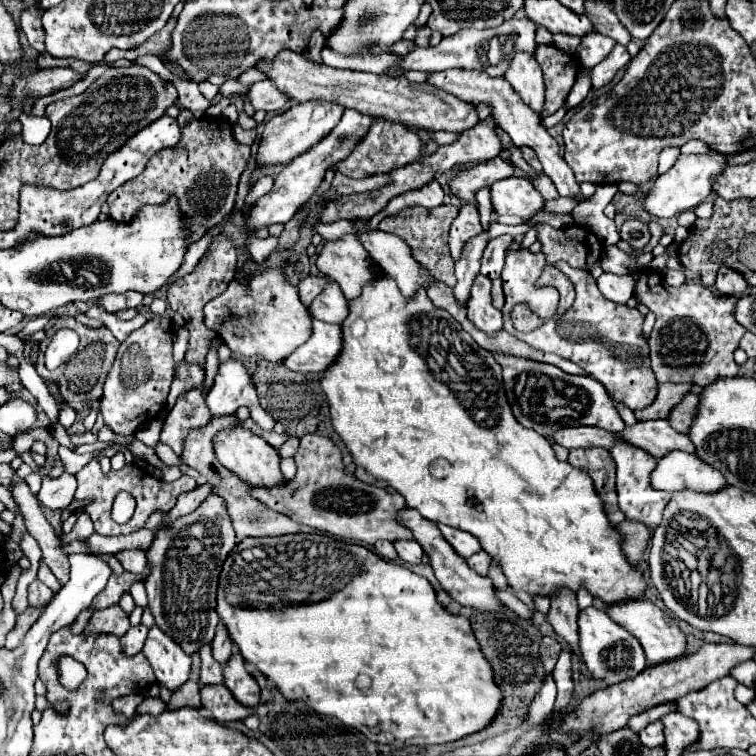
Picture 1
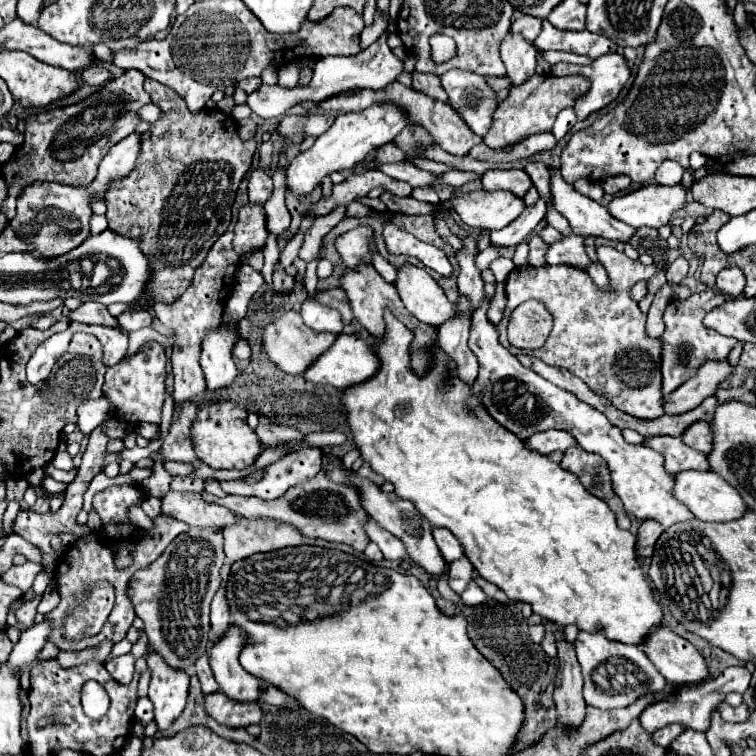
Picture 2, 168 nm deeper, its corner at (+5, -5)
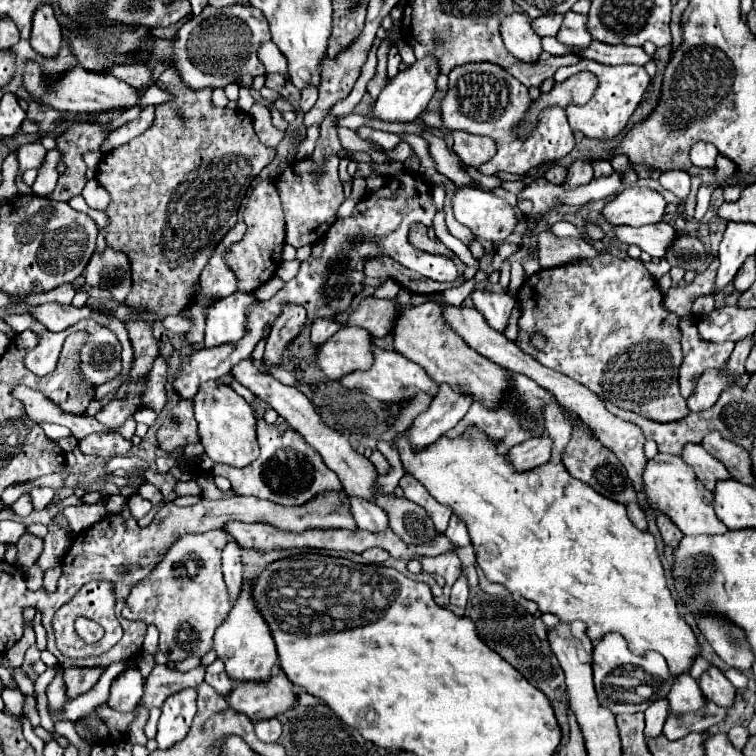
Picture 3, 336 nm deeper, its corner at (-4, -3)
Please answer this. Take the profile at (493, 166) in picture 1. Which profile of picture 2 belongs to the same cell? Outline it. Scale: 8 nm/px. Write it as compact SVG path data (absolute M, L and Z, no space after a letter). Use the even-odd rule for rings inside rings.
M488 170L482 174L482 190L510 190L518 196L524 196L530 186L532 180L524 170Z

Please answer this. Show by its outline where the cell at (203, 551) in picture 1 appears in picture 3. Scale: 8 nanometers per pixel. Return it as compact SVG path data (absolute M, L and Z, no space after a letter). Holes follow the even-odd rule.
M225 530L179 538L159 566L151 570L145 582L139 582L131 590L125 602L121 616L157 626L159 648L171 662L185 660L187 656L205 656L213 648L213 634L217 626L233 608L219 562L219 554L225 544Z

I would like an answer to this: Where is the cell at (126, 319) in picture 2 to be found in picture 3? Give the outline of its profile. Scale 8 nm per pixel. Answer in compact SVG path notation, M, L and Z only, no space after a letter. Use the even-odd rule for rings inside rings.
M175 314L175 316L167 316L163 320L163 326L175 334L187 334L191 330L191 320L185 314Z

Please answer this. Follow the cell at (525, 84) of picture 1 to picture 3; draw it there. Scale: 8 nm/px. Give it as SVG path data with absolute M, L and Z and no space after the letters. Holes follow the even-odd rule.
M513 12L501 20L501 38L511 54L515 58L525 60L525 62L535 62L539 54L543 52L541 48L541 38L533 32L529 24L529 16L523 12Z

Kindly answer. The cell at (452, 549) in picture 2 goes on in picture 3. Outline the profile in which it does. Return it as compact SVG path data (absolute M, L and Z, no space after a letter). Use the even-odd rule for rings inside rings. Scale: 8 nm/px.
M457 514L451 516L449 528L447 528L445 536L451 538L451 542L455 542L455 546L459 546L459 548L463 548L463 546L467 546L471 542L469 532L467 532L467 526L465 526L465 522Z

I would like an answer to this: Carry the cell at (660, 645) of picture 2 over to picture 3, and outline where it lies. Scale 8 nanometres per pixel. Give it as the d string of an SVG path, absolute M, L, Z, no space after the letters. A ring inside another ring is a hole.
M711 666L701 678L699 678L699 688L705 694L707 700L715 702L717 706L731 708L735 702L735 686L723 676L723 672L715 666Z

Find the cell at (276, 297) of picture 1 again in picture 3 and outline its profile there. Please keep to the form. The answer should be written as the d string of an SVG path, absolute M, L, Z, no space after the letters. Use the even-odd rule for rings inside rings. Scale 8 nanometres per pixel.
M341 328L327 344L319 346L317 366L331 380L357 370L369 370L373 366L373 336L363 328Z

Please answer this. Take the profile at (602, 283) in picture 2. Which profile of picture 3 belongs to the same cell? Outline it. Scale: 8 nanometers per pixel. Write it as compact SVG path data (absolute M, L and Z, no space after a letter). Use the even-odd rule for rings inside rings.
M543 230L537 236L539 242L539 266L557 268L573 260L595 258L599 252L585 238L557 238L549 230Z

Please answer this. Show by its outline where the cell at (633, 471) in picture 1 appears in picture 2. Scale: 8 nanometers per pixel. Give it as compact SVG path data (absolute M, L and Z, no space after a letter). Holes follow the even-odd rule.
M484 284L484 292L486 292L486 298L472 312L472 328L470 328L468 346L480 362L478 382L474 384L474 388L482 392L482 386L484 386L482 400L488 412L494 416L494 420L498 420L504 428L508 428L522 440L528 440L532 434L544 432L550 428L570 432L584 450L600 454L608 462L608 468L612 472L612 488L616 496L622 500L626 514L638 520L656 520L662 528L668 528L674 522L692 518L692 512L670 496L672 476L662 468L662 454L654 452L652 448L644 448L642 444L628 444L622 438L622 432L614 428L614 424L610 424L610 420L606 420L602 412L578 400L572 392L554 386L540 374L522 366L520 360L512 356L498 342L498 330L486 316L490 298L494 294L494 284Z

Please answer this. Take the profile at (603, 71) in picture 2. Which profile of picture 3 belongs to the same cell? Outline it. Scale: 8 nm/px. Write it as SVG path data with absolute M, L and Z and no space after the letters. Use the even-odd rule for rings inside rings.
M581 58L579 64L575 66L567 66L567 68L559 68L555 72L555 82L565 82L569 76L577 74L577 72L593 72L599 80L599 86L593 94L593 98L583 104L583 106L575 106L575 104L569 104L565 108L567 112L567 118L569 118L569 124L575 132L583 132L587 138L595 138L595 140L613 140L615 136L619 136L631 114L635 112L635 108L639 106L641 102L641 96L645 92L645 88L649 86L649 74L645 72L645 68L641 66L603 66L603 64L597 64L597 62L591 62L587 58Z

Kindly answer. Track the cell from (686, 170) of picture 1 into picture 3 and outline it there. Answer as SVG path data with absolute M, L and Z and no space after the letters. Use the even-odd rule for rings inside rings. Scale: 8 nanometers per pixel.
M625 186L611 202L605 204L601 216L613 226L645 226L661 222L665 206L665 198L655 190Z

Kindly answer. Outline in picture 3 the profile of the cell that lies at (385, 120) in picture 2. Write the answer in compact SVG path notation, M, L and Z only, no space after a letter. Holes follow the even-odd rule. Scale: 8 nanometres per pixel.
M425 56L423 60L415 60L411 66L407 66L403 72L399 72L395 78L387 82L375 104L371 106L371 116L385 120L385 122L411 122L415 120L433 98L439 76L439 60L435 56Z

